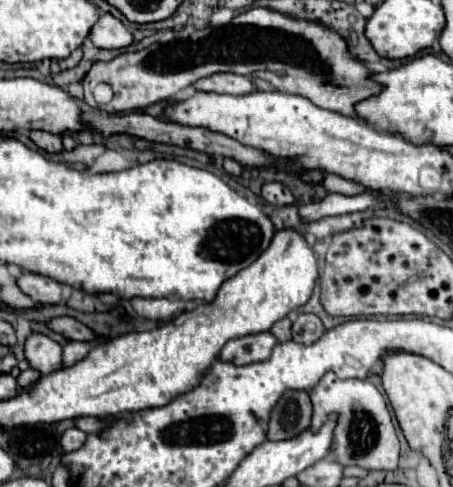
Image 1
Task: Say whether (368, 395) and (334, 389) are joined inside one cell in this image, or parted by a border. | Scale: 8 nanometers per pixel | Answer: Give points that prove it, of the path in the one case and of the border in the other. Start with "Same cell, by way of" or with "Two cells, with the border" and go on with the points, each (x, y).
Same cell, by way of (351, 391)

